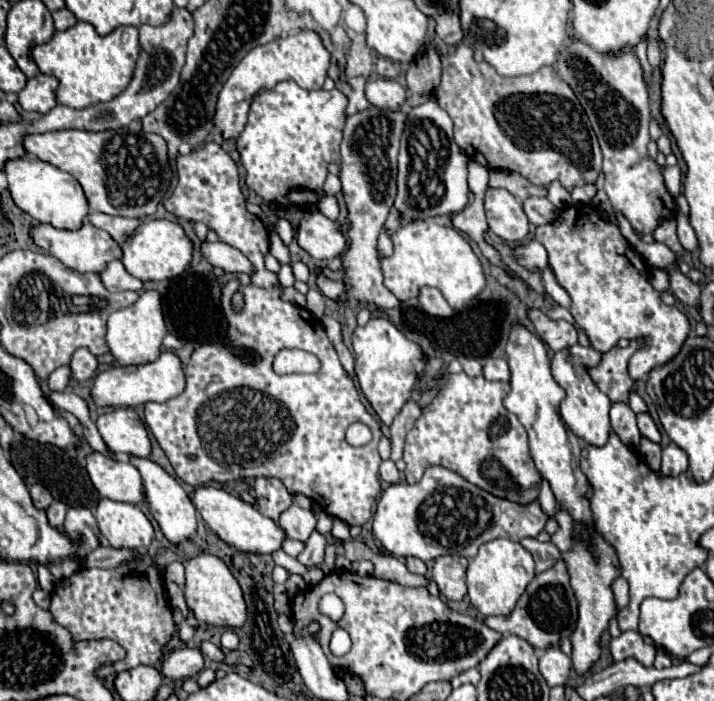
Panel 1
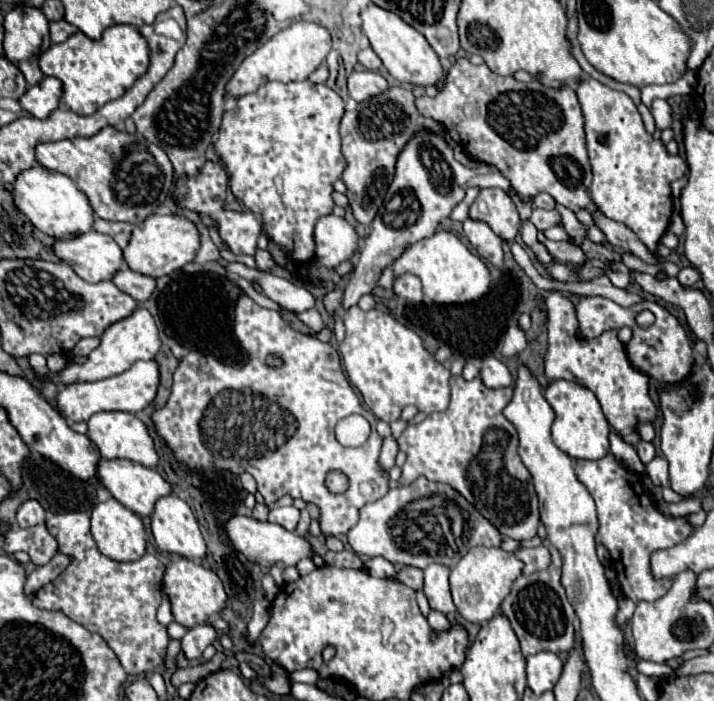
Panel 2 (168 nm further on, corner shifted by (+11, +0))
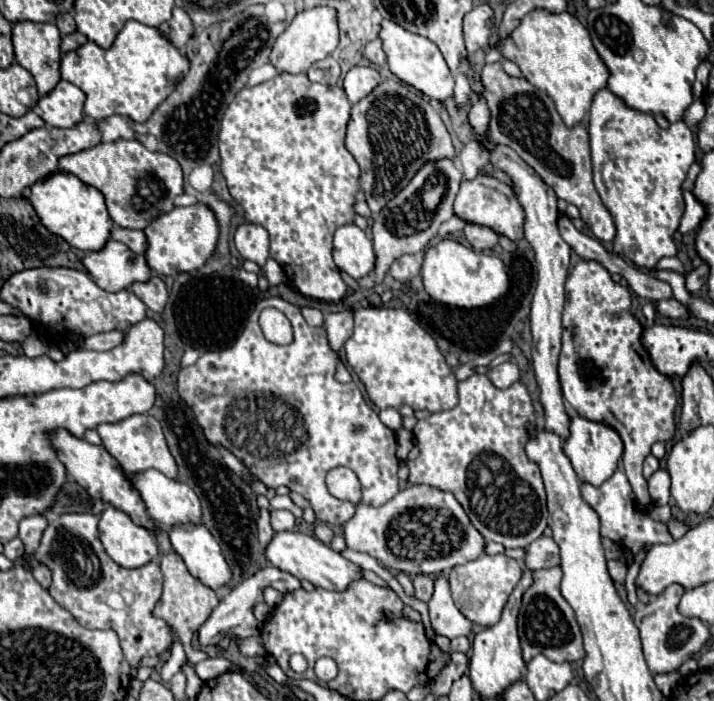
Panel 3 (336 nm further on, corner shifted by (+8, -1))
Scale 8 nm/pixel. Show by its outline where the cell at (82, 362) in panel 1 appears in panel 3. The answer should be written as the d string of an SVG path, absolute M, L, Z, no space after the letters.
M114 329L114 331L108 331L108 333L98 333L98 335L86 337L84 347L92 349L92 351L110 351L116 345L120 345L122 341L124 341L124 331Z

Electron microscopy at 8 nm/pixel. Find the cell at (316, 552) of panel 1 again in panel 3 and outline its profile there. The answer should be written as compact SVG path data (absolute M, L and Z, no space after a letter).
M266 567L266 569L260 569L256 571L254 575L250 575L248 579L244 579L240 585L236 585L222 601L220 605L212 611L212 615L208 617L208 621L200 627L198 635L200 635L200 645L218 645L222 641L222 637L226 635L238 635L238 637L252 637L252 635L258 635L258 621L252 613L252 607L262 601L262 591L266 589L266 585L272 585L274 583L280 583L280 593L288 593L288 591L296 591L300 589L300 581L286 573L286 571L280 571L276 567Z

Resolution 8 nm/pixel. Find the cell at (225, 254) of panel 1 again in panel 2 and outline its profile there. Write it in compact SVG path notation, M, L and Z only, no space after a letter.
M227 262L225 270L229 274L237 274L249 282L257 282L263 294L267 294L271 300L275 300L279 306L291 310L291 312L303 312L315 306L315 298L305 286L293 284L285 278L279 278L275 274L257 270L257 268L247 268L241 262Z

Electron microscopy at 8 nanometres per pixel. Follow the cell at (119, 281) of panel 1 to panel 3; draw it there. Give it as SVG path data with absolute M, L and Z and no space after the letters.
M152 277L152 283L136 283L136 287L130 287L130 291L140 297L152 311L164 311L164 305L168 301L168 289L162 279Z

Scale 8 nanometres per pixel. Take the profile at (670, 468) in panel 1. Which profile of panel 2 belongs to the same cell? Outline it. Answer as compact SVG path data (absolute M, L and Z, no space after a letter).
M655 456L647 464L647 474L653 480L653 484L657 484L657 486L669 486L669 462L665 458Z

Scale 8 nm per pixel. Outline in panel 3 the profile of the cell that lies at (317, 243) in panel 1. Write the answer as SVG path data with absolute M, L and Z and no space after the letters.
M356 225L338 227L334 233L334 261L354 279L370 275L376 263L372 239Z

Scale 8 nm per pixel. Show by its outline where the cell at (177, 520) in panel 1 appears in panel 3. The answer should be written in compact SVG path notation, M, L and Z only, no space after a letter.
M180 525L172 529L170 543L174 551L184 559L190 575L200 583L208 585L214 591L230 585L232 569L226 563L218 541L204 525Z

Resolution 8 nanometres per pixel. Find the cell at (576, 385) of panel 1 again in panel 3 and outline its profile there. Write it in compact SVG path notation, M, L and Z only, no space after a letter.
M572 417L570 421L570 437L564 441L564 453L572 461L572 467L582 483L590 483L600 487L612 473L618 469L618 459L622 457L622 439L616 431L604 423L592 423L584 417Z

